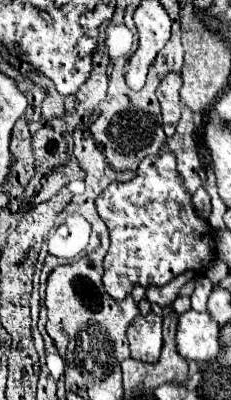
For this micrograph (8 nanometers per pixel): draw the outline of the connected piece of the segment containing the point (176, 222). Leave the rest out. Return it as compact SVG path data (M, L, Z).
M174 154L148 156L132 182L110 184L98 198L96 208L110 230L110 248L104 258L106 292L122 300L134 284L144 288L164 286L186 270L204 272L214 258L214 232L200 220L192 208L190 194L184 192L182 178L176 172Z

